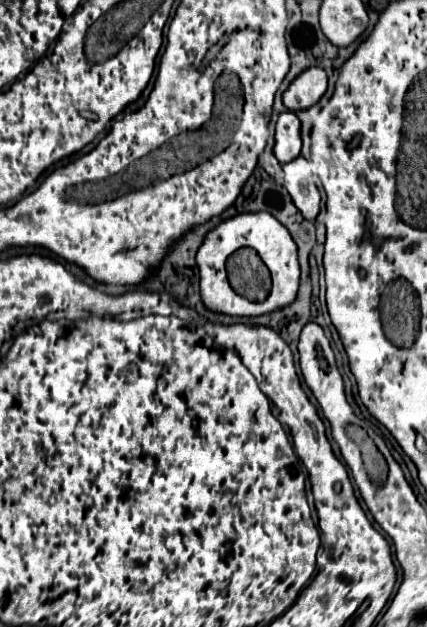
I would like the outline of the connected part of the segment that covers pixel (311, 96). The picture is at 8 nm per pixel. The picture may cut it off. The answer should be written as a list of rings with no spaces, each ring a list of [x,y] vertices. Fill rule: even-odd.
[[[312,66],[312,70],[304,70],[300,78],[294,78],[290,82],[290,86],[282,96],[282,102],[288,110],[310,108],[322,98],[322,94],[326,92],[326,86],[328,86],[328,80],[324,70],[320,70],[320,66],[316,68]]]

